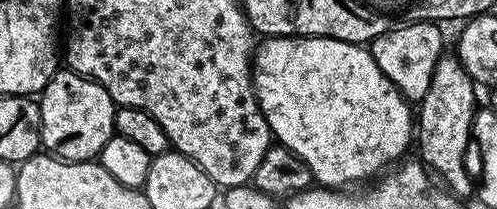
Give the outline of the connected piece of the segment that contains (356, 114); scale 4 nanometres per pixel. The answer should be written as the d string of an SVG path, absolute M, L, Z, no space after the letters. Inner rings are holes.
M270 36L262 39L256 45L251 67L253 69L253 88L257 92L259 106L269 123L272 139L276 143L282 144L284 148L291 149L309 167L314 181L320 187L341 190L346 186L357 186L362 182L372 181L378 173L396 165L406 155L404 152L409 148L409 140L411 144L415 136L414 109L409 109L412 108L410 101L406 100L405 95L389 81L387 74L383 74L383 70L379 70L379 62L375 62L372 51L368 47L352 44L351 42L343 42L335 38L327 38L326 36Z

